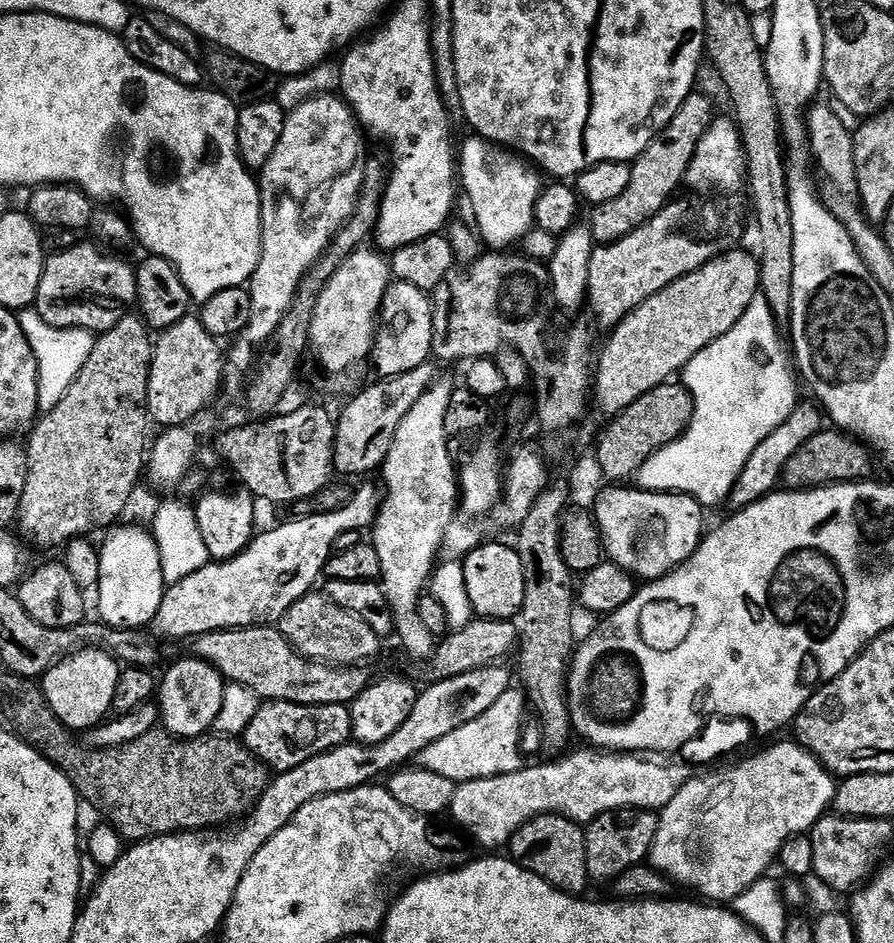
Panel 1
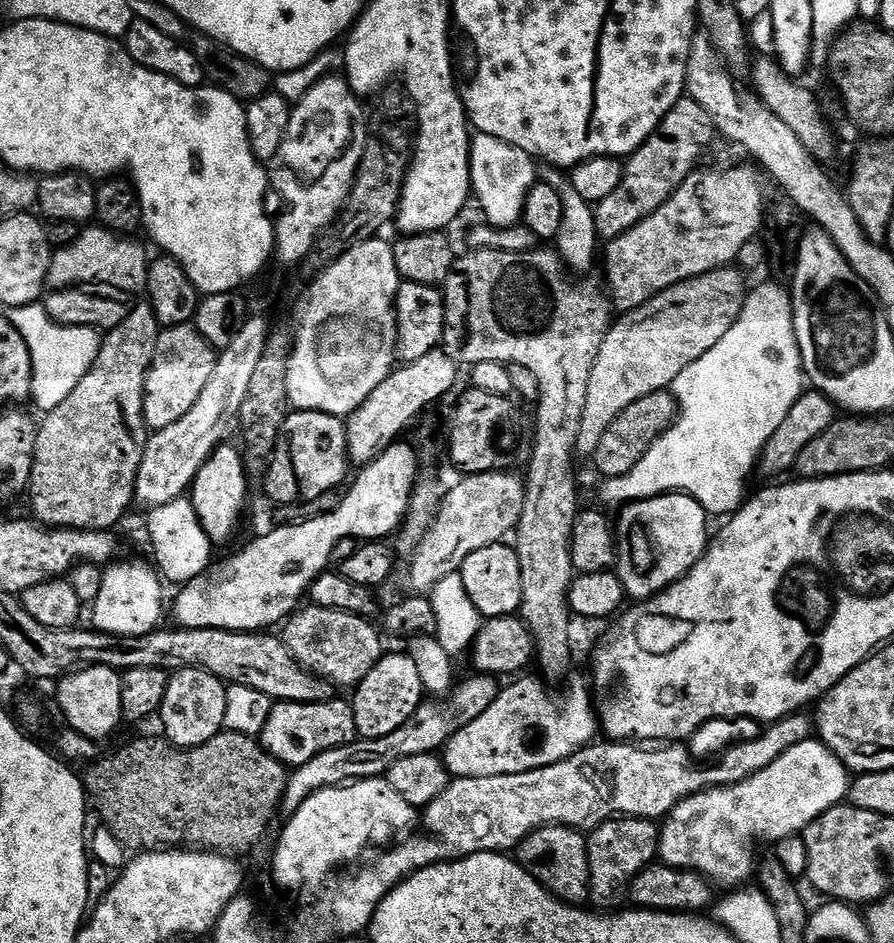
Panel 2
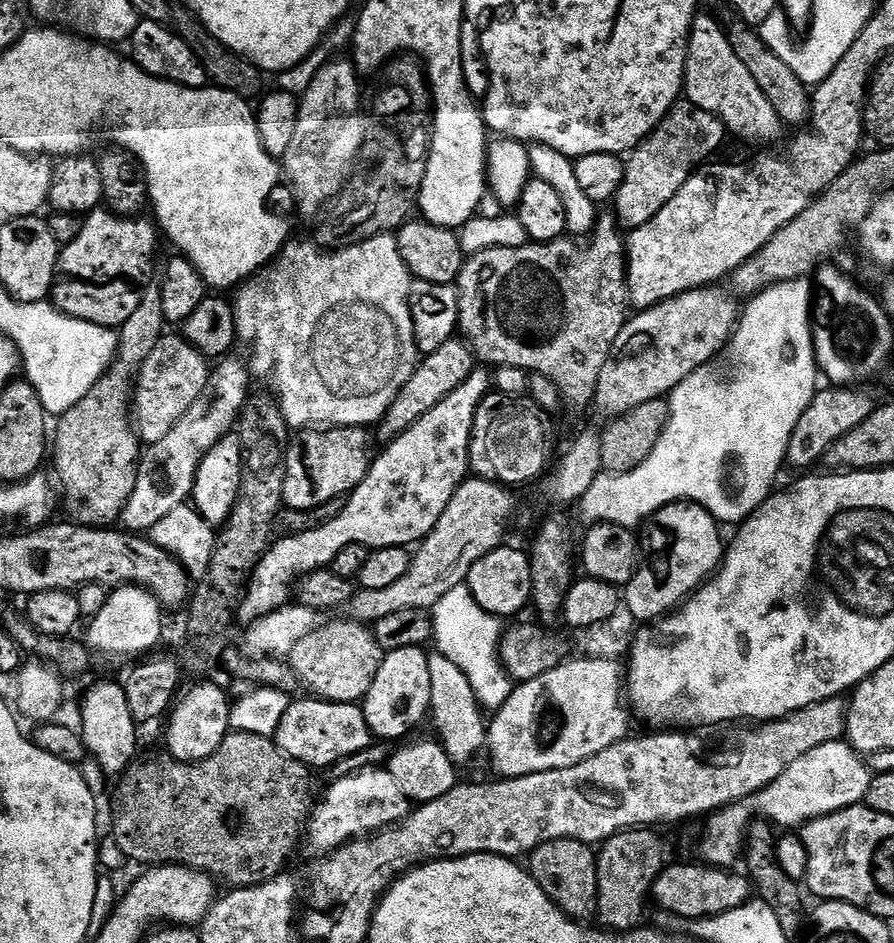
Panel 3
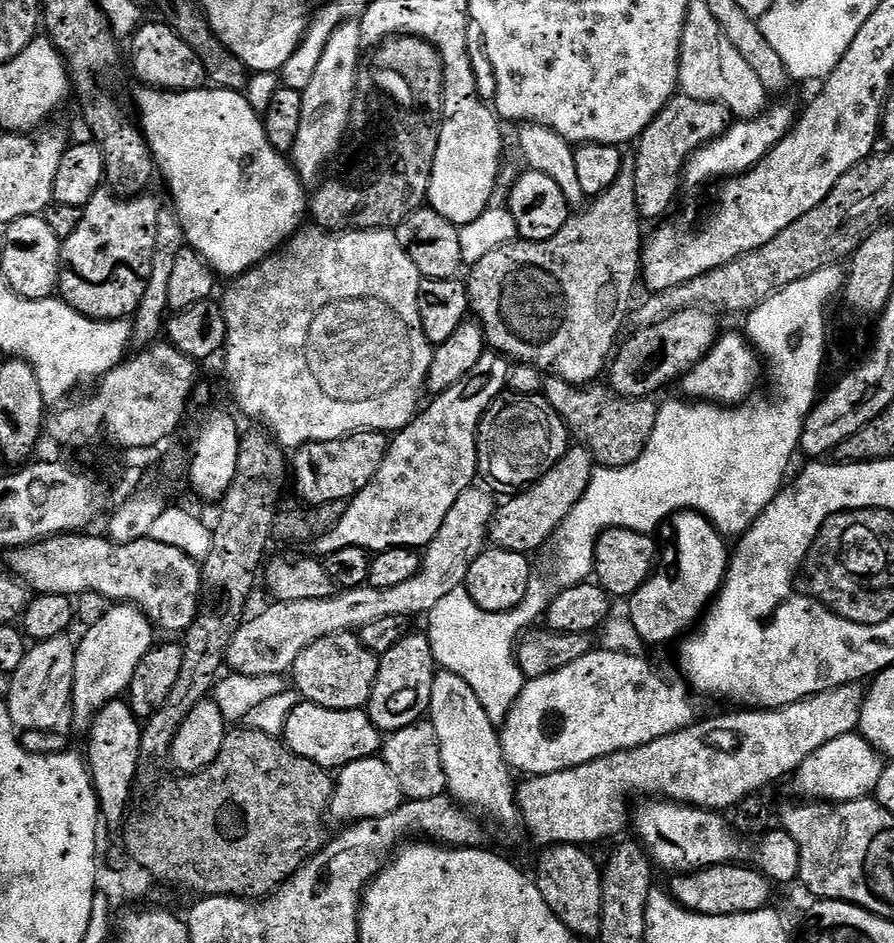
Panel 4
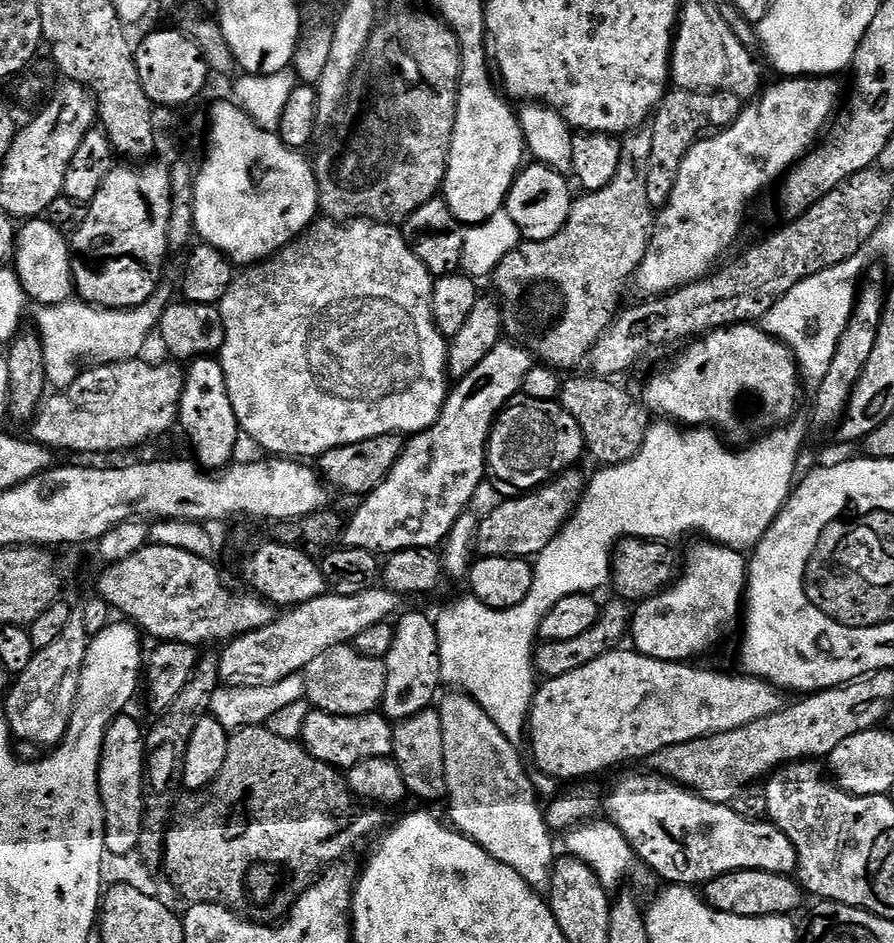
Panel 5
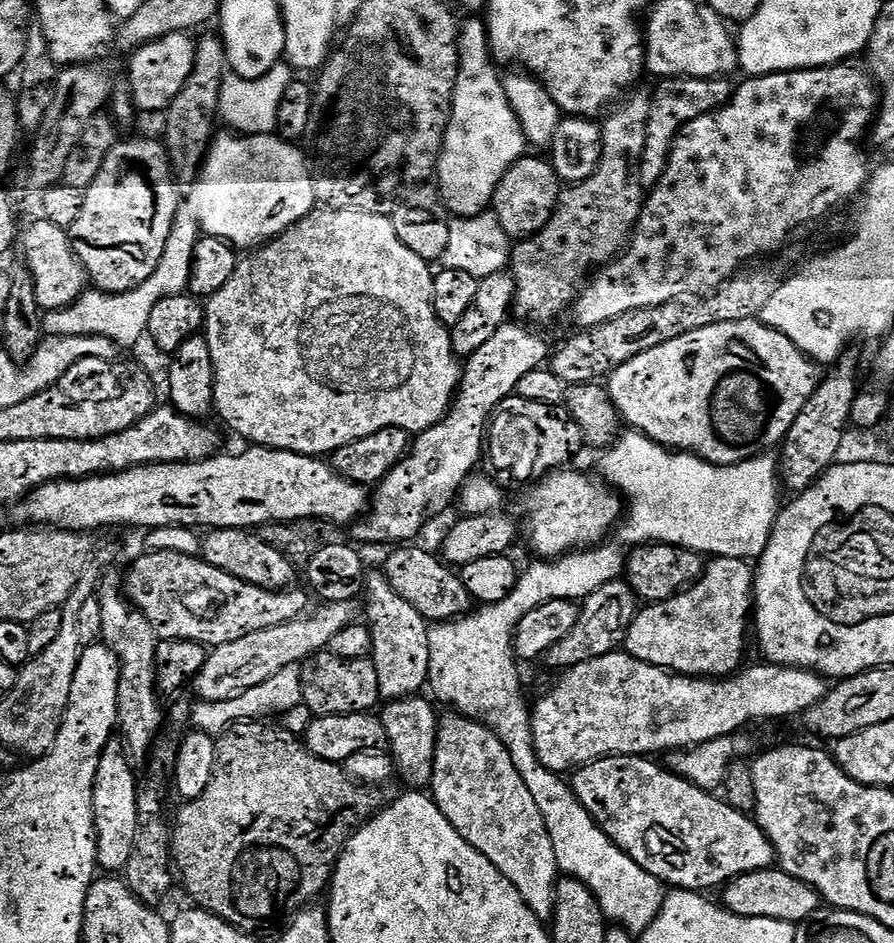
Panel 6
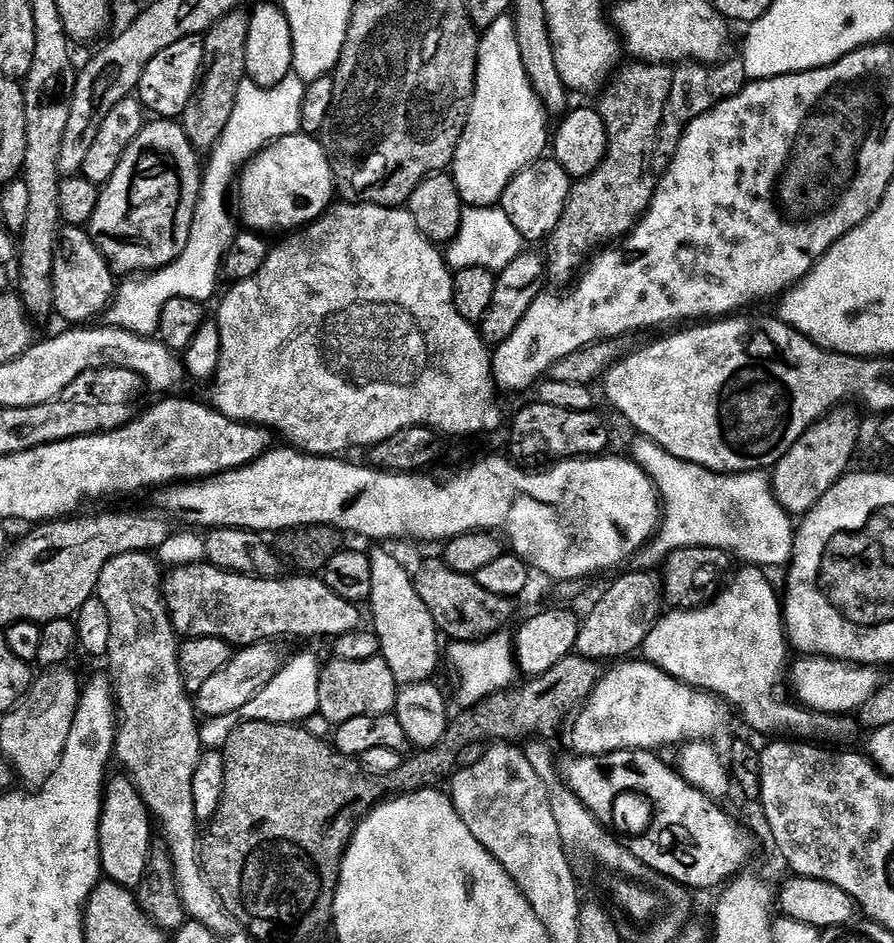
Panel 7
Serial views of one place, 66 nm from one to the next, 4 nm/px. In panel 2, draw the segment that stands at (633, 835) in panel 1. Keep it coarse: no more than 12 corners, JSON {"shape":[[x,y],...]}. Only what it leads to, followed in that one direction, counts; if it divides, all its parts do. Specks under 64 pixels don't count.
{"shape":[[609,820],[588,836],[591,899],[612,910],[657,859],[657,821]]}

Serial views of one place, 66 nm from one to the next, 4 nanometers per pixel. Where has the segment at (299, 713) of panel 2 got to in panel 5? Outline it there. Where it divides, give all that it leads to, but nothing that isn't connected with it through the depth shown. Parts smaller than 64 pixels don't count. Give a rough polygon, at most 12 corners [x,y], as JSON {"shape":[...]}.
{"shape":[[309,711],[311,759],[347,770],[392,756],[393,727],[379,711]]}

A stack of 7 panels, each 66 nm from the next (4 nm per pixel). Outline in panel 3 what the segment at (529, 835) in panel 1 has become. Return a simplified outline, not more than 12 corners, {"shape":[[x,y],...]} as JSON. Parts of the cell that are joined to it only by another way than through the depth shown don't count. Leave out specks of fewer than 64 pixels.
{"shape":[[555,840],[530,854],[538,886],[571,920],[596,916],[596,852]]}

